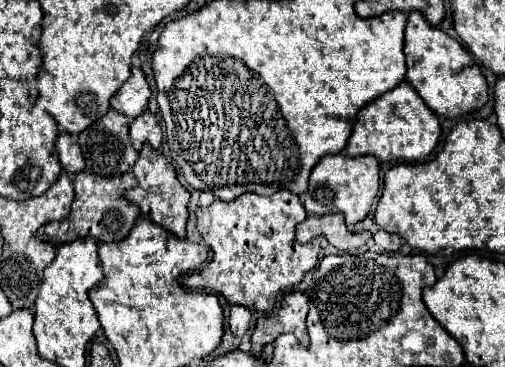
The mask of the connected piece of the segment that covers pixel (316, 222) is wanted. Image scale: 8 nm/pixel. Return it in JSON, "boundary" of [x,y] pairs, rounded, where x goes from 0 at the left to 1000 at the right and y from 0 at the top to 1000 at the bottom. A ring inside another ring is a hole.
{"boundary":[[[657,580],[657,586],[614,586],[606,591],[602,608],[594,608],[586,619],[586,651],[594,662],[606,662],[614,651],[622,651],[626,640],[642,640],[653,668],[661,668],[673,684],[689,684],[697,678],[697,657],[701,657],[701,635],[693,635],[685,624],[681,586],[677,580]]]}

